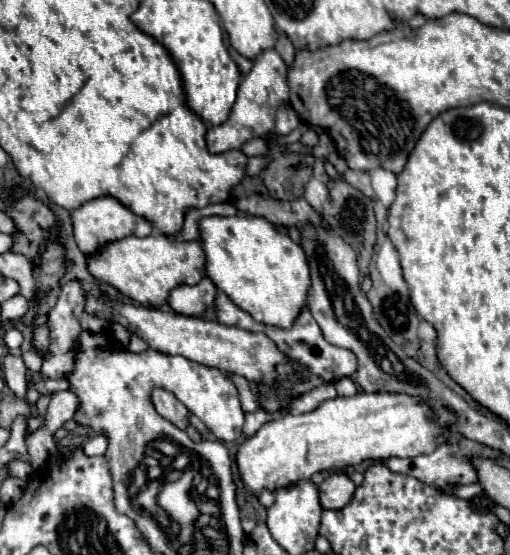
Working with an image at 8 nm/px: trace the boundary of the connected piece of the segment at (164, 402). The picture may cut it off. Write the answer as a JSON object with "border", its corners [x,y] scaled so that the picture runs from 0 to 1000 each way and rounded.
{"border":[[[300,699],[296,724],[300,724],[304,739],[320,753],[327,753],[331,760],[339,760],[355,775],[363,775],[363,768],[371,764],[371,739],[343,717],[339,706],[331,706],[324,699]]]}

